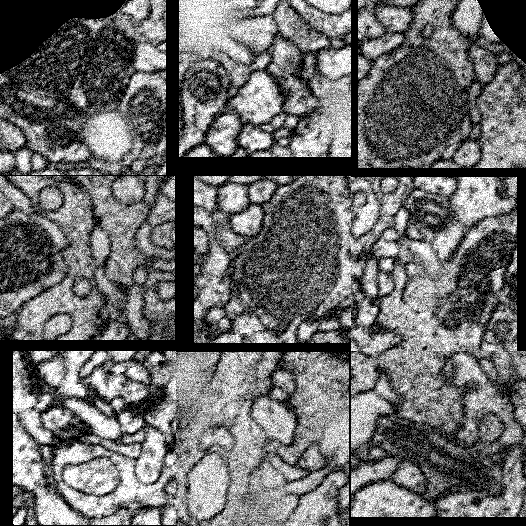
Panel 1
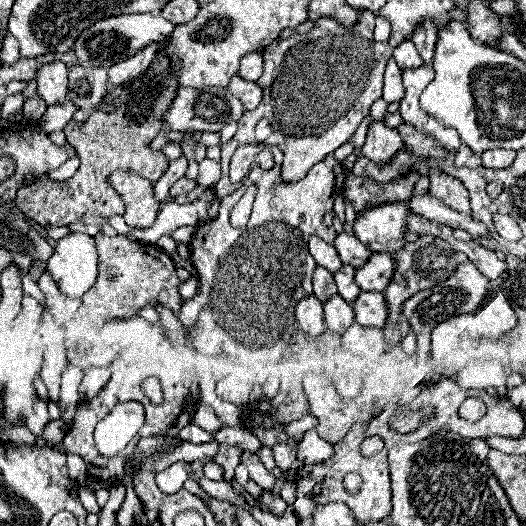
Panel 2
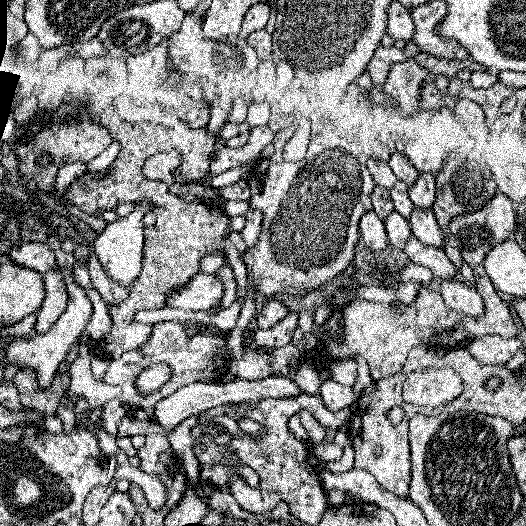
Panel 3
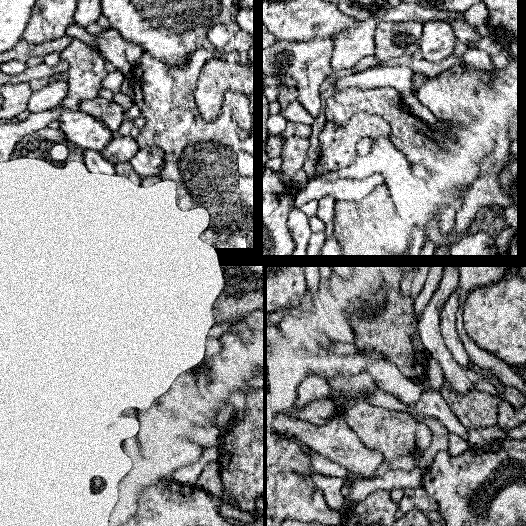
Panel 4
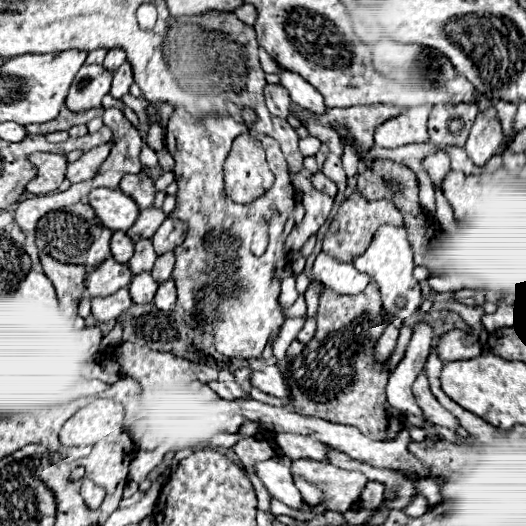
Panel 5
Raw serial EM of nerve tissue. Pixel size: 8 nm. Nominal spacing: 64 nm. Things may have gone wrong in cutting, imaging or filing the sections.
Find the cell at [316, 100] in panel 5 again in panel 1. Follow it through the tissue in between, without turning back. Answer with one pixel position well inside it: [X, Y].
[466, 155]

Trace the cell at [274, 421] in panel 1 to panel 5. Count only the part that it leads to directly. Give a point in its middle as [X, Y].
[267, 381]

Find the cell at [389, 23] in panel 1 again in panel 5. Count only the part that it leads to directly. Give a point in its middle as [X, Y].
[113, 60]

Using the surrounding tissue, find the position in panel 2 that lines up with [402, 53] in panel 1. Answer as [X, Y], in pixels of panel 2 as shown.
[375, 64]

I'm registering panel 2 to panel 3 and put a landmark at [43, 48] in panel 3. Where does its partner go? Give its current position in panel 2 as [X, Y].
[23, 57]

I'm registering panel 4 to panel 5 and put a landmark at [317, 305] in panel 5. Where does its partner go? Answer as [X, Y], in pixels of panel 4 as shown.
[332, 217]

